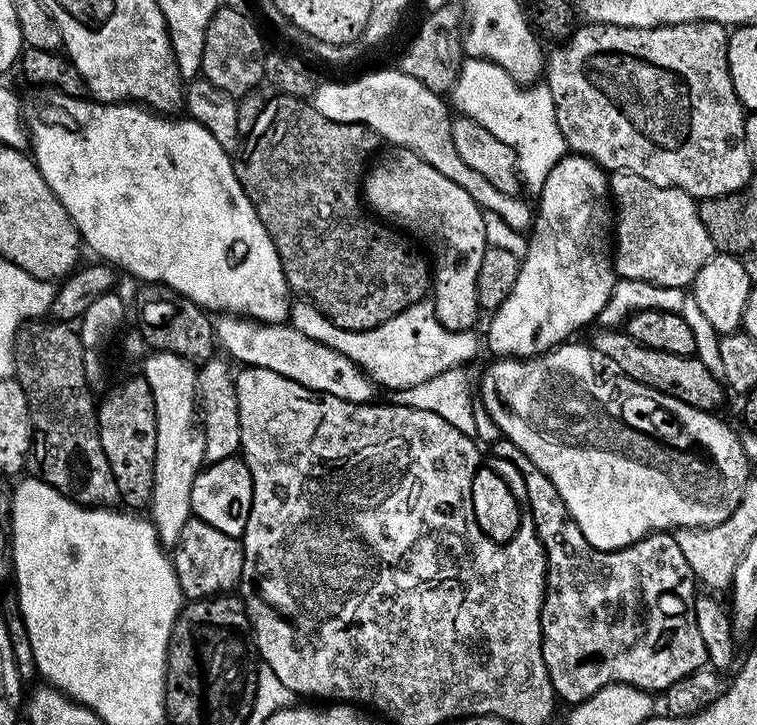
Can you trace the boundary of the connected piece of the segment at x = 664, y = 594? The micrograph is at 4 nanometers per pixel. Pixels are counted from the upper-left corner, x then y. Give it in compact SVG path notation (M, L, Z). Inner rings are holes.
M501 438L496 443L491 445L490 451L496 455L497 461L509 460L524 479L524 493L528 498L527 511L531 513L536 527L538 538L544 547L544 554L548 558L548 582L546 585L546 603L544 605L544 613L540 616L542 622L542 658L546 662L546 670L550 674L550 682L554 686L557 697L561 701L564 700L568 706L575 706L582 703L584 700L591 698L595 692L602 690L611 684L628 684L631 687L640 688L644 692L651 694L664 694L670 686L673 686L680 679L686 678L690 674L694 674L699 668L705 667L708 664L708 655L706 654L706 646L702 642L702 634L698 634L698 622L694 614L694 602L698 595L698 581L693 576L690 570L690 562L686 562L685 556L682 554L681 548L678 546L675 535L669 534L667 531L655 531L649 535L644 536L640 540L628 545L625 548L618 549L614 552L603 552L595 549L586 542L586 538L582 536L581 530L571 518L567 507L563 504L562 498L559 497L558 490L555 489L554 484L510 440Z

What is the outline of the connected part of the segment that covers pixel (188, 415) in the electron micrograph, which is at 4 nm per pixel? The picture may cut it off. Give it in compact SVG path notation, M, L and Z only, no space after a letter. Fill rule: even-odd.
M157 351L145 355L142 367L142 378L150 386L150 394L154 398L158 430L150 519L156 528L156 536L160 543L175 546L178 534L182 534L182 526L186 526L186 522L192 516L190 490L194 486L194 478L205 463L204 434L198 423L196 368L191 360L178 354Z

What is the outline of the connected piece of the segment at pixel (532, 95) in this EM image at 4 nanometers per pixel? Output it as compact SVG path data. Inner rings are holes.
M465 59L460 65L460 77L450 93L451 103L456 103L455 111L462 116L469 116L478 126L486 126L494 138L502 138L506 146L516 150L516 168L520 171L520 179L525 189L529 188L532 194L539 193L541 186L546 182L550 170L566 154L564 135L556 117L554 98L550 94L547 83L537 82L531 86L521 86L502 66L489 60Z

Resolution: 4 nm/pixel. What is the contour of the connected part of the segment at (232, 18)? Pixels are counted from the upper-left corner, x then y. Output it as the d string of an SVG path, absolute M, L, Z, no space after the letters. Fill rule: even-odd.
M223 6L216 9L210 26L206 30L206 42L202 46L203 79L214 82L218 90L226 90L231 96L243 98L256 83L264 80L264 40L251 20L251 15L230 10Z

